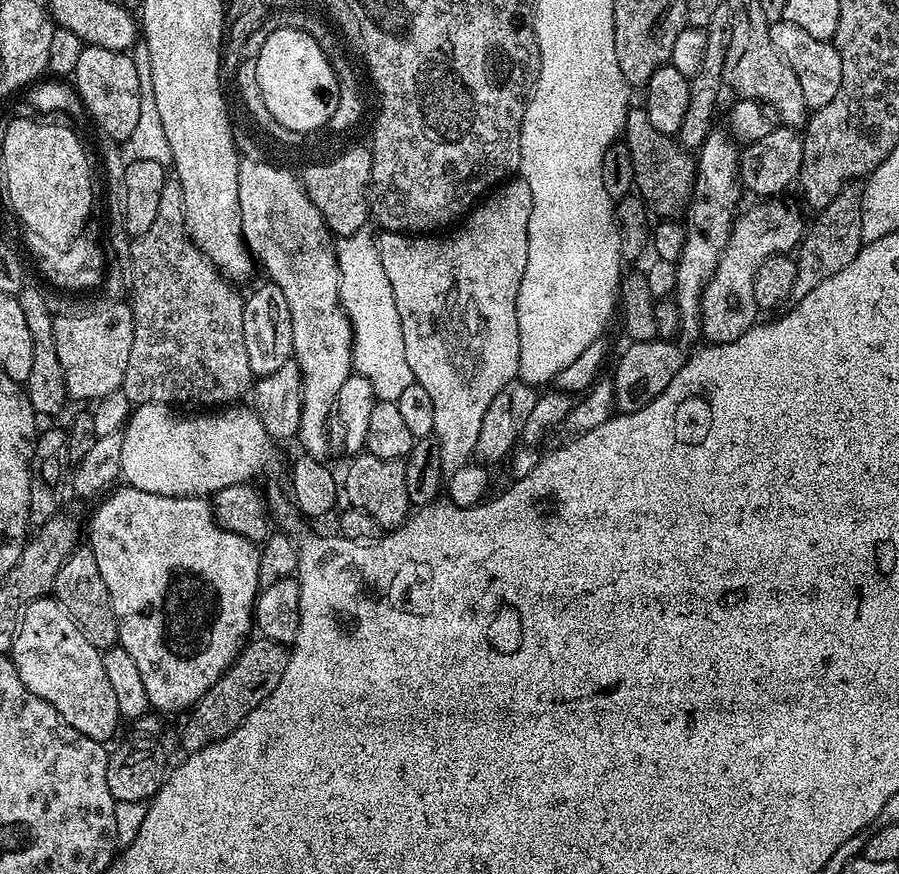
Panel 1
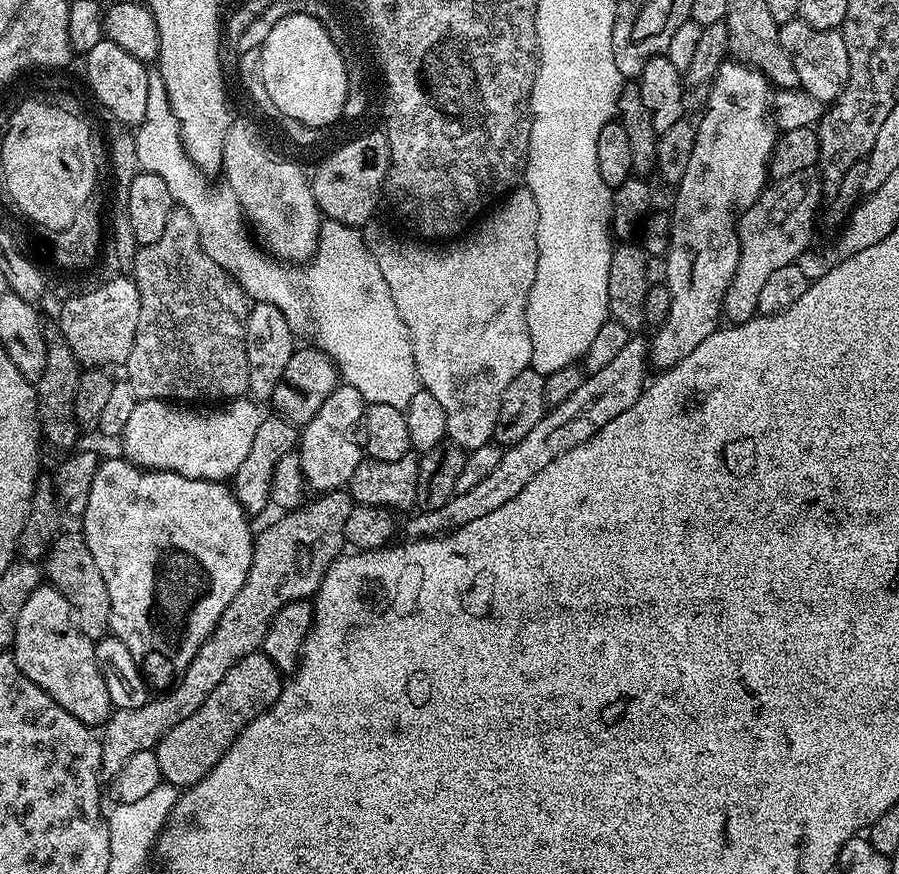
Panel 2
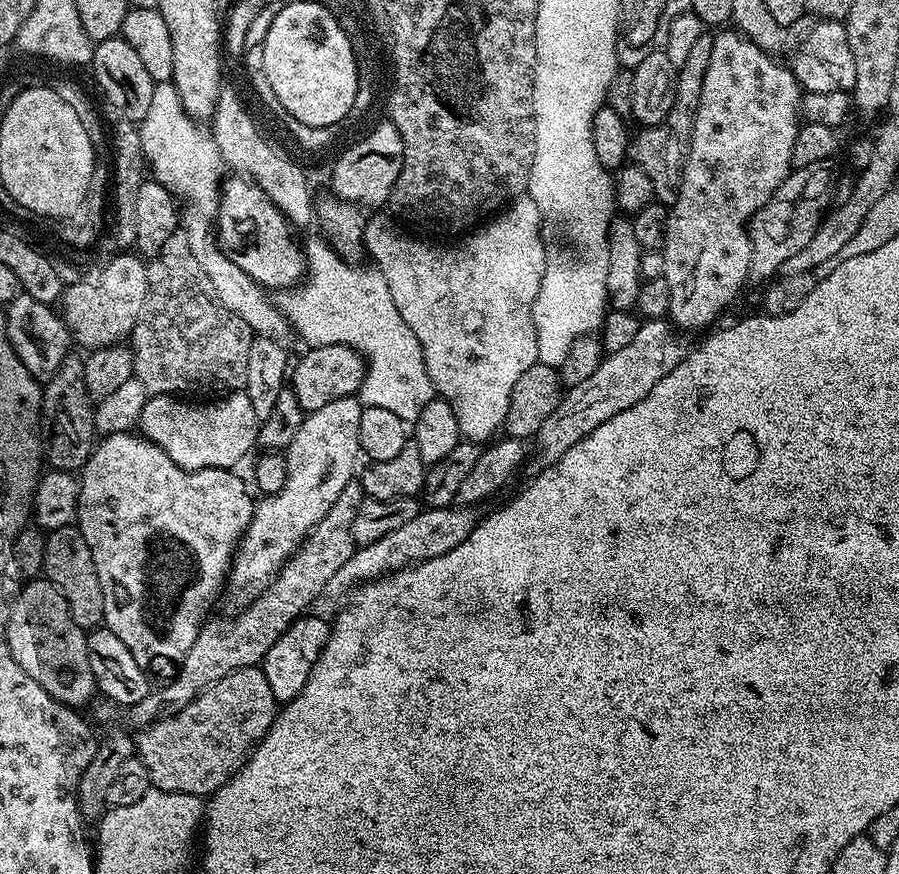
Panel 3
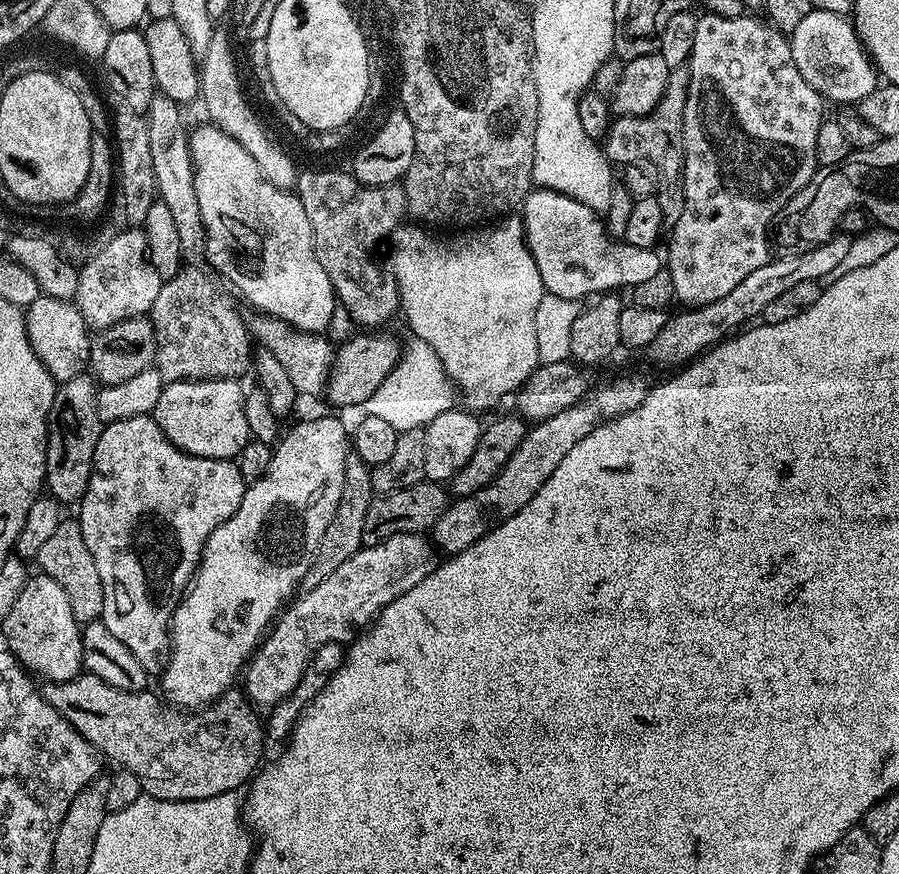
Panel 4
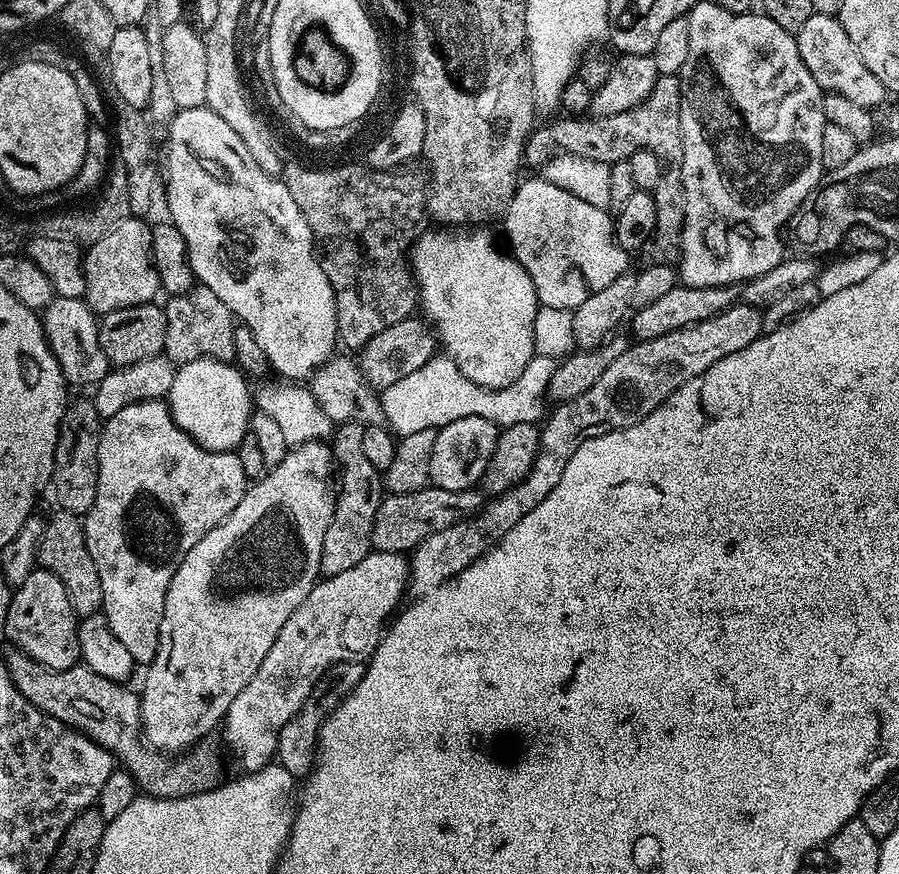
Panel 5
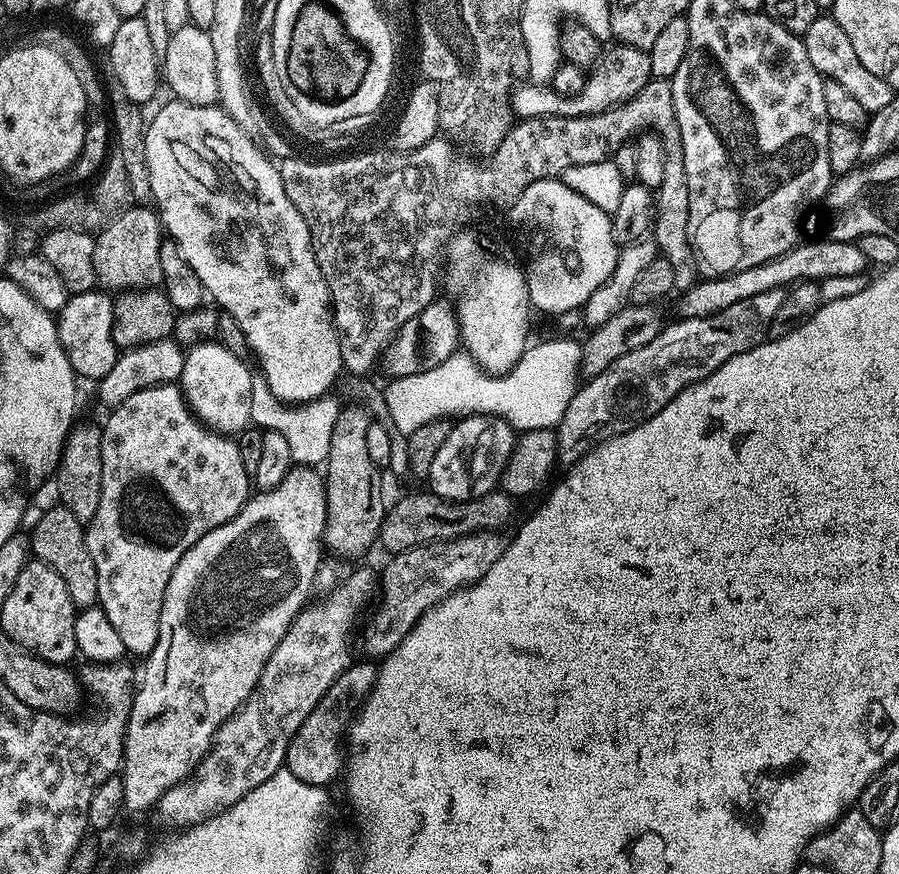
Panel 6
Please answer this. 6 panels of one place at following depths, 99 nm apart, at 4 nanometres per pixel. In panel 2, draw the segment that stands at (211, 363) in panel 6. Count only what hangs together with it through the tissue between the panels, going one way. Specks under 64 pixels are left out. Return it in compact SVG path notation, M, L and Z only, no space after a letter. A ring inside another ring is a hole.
M237 398L231 402L225 403L223 406L216 406L213 412L195 412L195 407L181 406L176 402L167 400L142 400L137 402L134 410L130 413L130 419L126 422L126 430L122 437L124 443L123 455L132 464L138 468L147 468L158 472L173 472L174 474L182 474L186 478L194 478L195 480L219 480L227 481L229 478L236 475L236 465L242 462L242 458L246 458L246 454L250 454L250 446L254 446L254 434L258 431L262 419L261 405L251 398Z

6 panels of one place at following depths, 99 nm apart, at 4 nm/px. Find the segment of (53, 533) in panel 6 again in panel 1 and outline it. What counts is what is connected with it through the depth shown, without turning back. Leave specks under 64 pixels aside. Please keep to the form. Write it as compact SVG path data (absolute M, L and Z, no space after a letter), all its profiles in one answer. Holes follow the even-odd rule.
M77 546L62 562L58 574L54 578L52 587L54 598L70 614L74 626L82 630L86 642L98 649L117 647L120 635L118 634L118 622L114 618L114 610L110 602L110 594L106 590L106 581L98 570L98 561L94 558L91 548Z

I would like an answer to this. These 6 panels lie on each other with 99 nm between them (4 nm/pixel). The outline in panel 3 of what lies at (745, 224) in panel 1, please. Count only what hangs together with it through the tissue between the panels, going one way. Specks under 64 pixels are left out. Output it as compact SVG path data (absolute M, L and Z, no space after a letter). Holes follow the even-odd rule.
M824 164L793 168L782 186L766 202L766 206L762 206L752 215L752 219L748 222L748 237L752 239L748 278L753 285L755 283L763 285L765 282L771 281L783 269L784 264L790 262L790 258L794 258L794 254L798 254L798 250L802 250L802 246L806 246L806 242L810 242L810 238L814 238L814 234L820 229L820 222L833 203L832 176L826 169Z

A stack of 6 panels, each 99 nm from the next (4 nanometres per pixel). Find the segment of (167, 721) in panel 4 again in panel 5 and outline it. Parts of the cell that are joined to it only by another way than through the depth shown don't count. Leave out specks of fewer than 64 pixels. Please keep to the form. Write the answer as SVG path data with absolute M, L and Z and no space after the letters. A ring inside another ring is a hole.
M12 650L8 657L3 657L2 662L8 667L14 686L18 686L18 690L35 708L42 710L47 716L58 718L68 727L83 732L94 743L102 745L123 767L127 768L128 773L147 795L158 796L161 800L177 800L183 796L209 792L221 783L220 760L216 757L214 749L207 748L207 743L197 743L191 750L175 758L169 758L165 753L145 743L142 739L139 695L135 691L132 693L123 683L102 678L102 674L94 674L94 670L90 670L83 662L76 663L73 668L56 672L53 668L47 668L45 664L38 663L34 658L30 658L19 650Z

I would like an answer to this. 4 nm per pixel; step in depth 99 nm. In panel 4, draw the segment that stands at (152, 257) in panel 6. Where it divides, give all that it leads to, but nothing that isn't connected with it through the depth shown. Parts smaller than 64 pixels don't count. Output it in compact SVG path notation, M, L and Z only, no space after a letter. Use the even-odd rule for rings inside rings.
M127 227L122 234L110 238L103 250L98 250L94 258L82 265L79 274L74 303L92 330L109 328L114 326L114 322L122 322L126 318L148 316L162 283L148 261L146 238L139 227Z

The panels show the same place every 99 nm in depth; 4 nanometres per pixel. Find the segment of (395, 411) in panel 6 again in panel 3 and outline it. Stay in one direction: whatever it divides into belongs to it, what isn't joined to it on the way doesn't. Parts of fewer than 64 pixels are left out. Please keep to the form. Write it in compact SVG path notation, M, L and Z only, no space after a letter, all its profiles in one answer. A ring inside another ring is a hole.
M319 242L320 244L312 244L306 248L306 275L303 277L302 283L299 286L289 287L287 290L279 293L278 307L283 313L283 316L288 321L289 325L297 332L302 339L305 340L305 345L319 346L322 344L341 344L342 346L350 346L359 352L366 361L364 370L364 381L358 393L358 399L363 407L381 407L390 410L396 414L398 418L405 422L415 422L418 414L422 414L422 410L434 398L434 389L430 378L426 374L426 362L422 358L422 346L418 342L418 338L414 338L414 330L410 330L410 326L406 326L406 322L402 319L402 314L398 314L398 306L394 306L394 298L390 298L390 286L386 286L386 278L382 278L380 271L375 266L367 266L368 268L359 268L356 264L347 264L345 257L337 252L335 248L327 243Z

